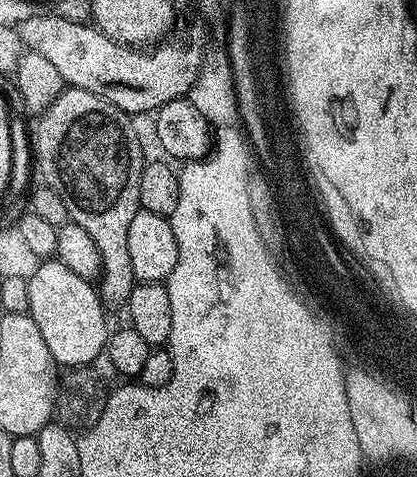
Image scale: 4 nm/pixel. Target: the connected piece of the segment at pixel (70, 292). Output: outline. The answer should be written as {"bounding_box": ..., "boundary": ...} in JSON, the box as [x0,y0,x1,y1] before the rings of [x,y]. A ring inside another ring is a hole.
{"bounding_box":[26,258,108,370],"boundary":[[[57,258],[43,259],[26,285],[30,307],[28,315],[36,322],[38,336],[44,338],[54,363],[59,366],[67,364],[65,367],[70,370],[93,365],[93,360],[103,355],[108,339],[107,309],[103,305],[99,289],[91,281],[80,278],[80,274],[72,274],[72,270],[68,270],[68,266],[64,266]]]}

